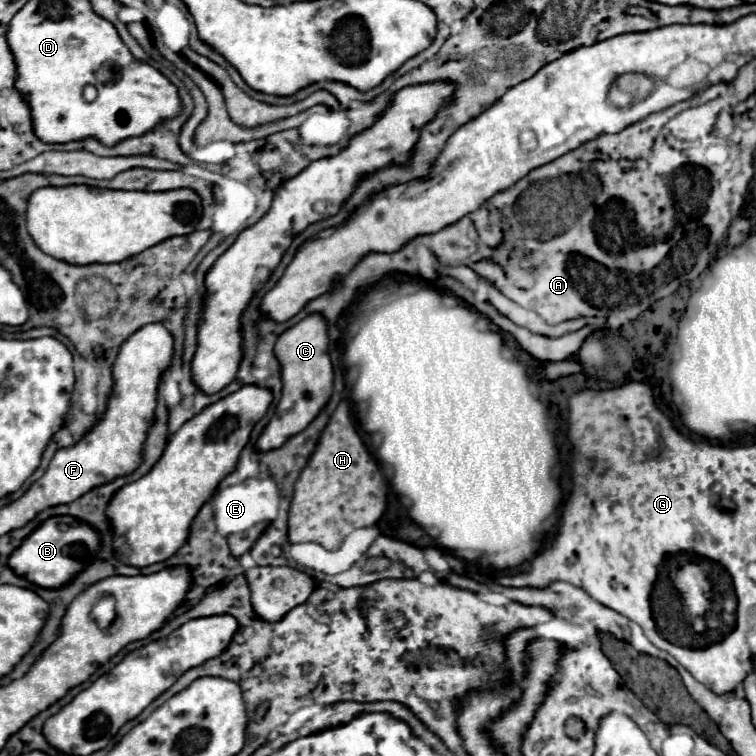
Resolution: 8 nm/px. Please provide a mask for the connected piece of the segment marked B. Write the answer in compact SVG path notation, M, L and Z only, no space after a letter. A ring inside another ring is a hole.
M52 516L44 520L8 558L8 566L28 582L42 588L60 588L84 570L98 552L98 534L72 516Z

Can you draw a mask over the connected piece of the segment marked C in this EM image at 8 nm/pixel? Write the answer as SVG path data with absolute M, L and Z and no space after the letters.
M310 314L296 326L288 328L274 344L274 354L280 362L280 378L282 378L282 398L276 406L276 412L270 424L264 428L256 442L256 450L268 452L280 448L288 438L300 434L322 410L322 406L332 396L332 364L326 356L328 350L328 334L326 322L320 314Z

